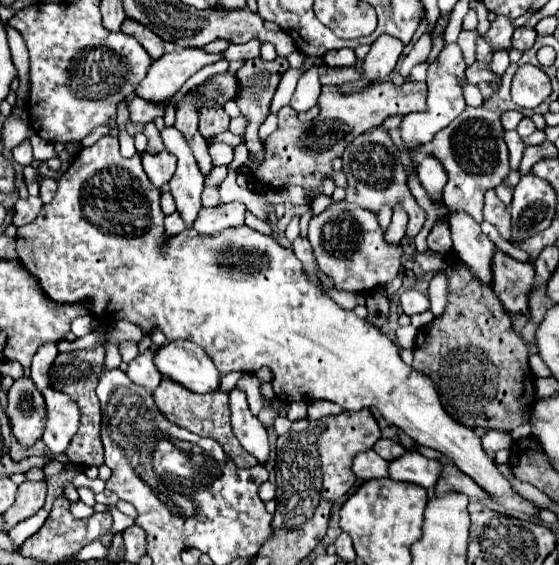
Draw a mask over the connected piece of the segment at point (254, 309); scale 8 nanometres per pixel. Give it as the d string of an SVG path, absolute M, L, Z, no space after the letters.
M111 135L81 149L57 183L59 187L53 201L43 205L43 211L39 211L33 223L17 229L17 257L51 301L89 301L95 321L115 323L123 319L141 325L145 335L153 329L161 329L169 341L193 341L207 351L221 375L233 371L255 373L261 367L269 367L273 371L273 391L281 395L285 403L329 399L347 411L375 407L385 421L403 429L415 443L431 447L451 459L495 503L503 505L507 511L539 517L539 507L521 497L511 481L501 475L495 461L481 447L481 437L475 429L447 415L431 379L411 365L405 365L399 357L399 347L381 333L379 327L339 307L317 283L311 283L289 247L245 225L225 229L211 237L193 235L189 231L179 233L171 239L167 255L161 255L159 243L163 239L165 219L159 207L161 193L145 175L139 153L131 159L121 157L119 141Z

